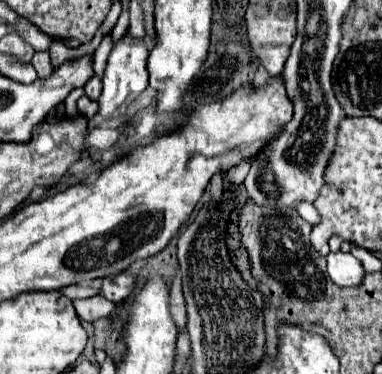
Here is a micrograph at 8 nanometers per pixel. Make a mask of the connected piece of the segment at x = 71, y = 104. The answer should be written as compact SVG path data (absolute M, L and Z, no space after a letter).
M76 88L71 91L68 97L64 101L65 105L65 116L72 118L76 117L79 112L77 110L77 101L84 95L84 88Z

